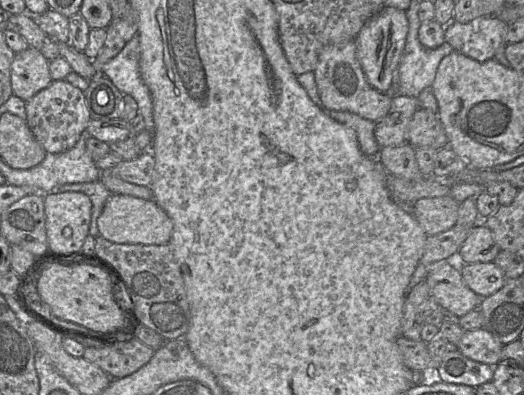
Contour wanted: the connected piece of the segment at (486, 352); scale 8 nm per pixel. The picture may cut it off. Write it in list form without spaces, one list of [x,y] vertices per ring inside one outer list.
[[[480,328],[465,331],[455,348],[476,362],[496,366],[501,361],[503,346],[490,332]]]

